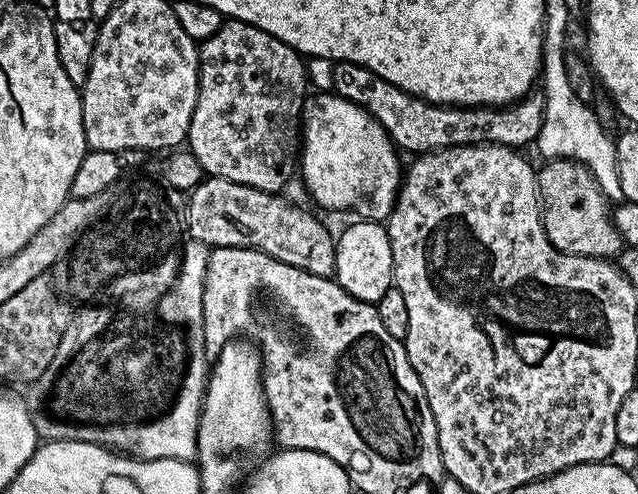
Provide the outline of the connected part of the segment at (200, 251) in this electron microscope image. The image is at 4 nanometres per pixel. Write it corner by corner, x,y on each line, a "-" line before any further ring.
190,240
183,245
183,263
179,267
178,278
171,285
173,293
169,293
163,303
163,313
171,321
179,321
188,328
188,368
185,385
189,389
183,391
181,403
175,407
175,411
167,419
156,419
153,422
133,425
131,429
75,429
75,427
63,427
63,425
51,425
43,417
35,417
34,430
37,431
40,440
89,442
106,446
112,451
118,451
140,460
175,459
194,462
196,460
195,444
197,443
197,427
199,426
199,413
202,409
203,395
209,376
209,346
204,335
203,319
203,280
207,270
208,246
200,241

